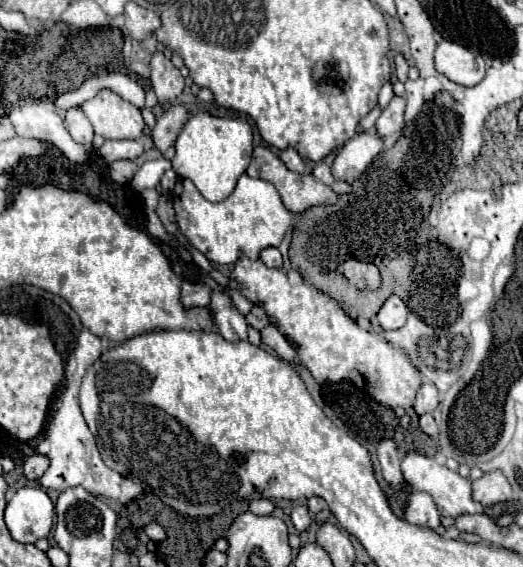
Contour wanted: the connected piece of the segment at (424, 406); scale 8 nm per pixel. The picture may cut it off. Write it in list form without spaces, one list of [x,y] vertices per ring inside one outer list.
[[[423,382],[421,388],[417,390],[417,398],[415,398],[415,412],[421,416],[421,414],[427,414],[427,412],[433,412],[439,404],[439,392],[435,388],[435,384],[431,382]]]

